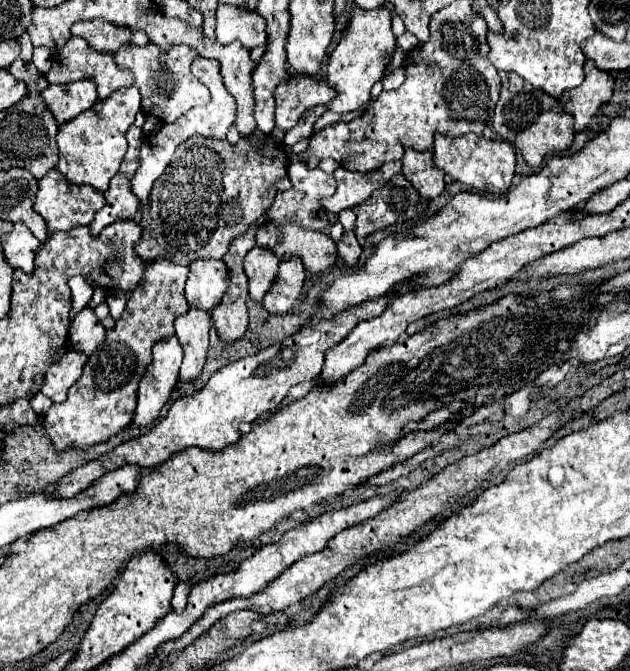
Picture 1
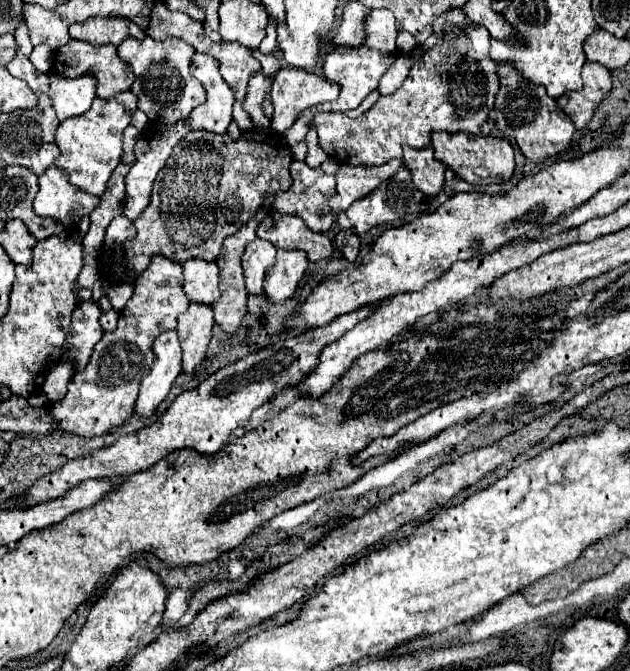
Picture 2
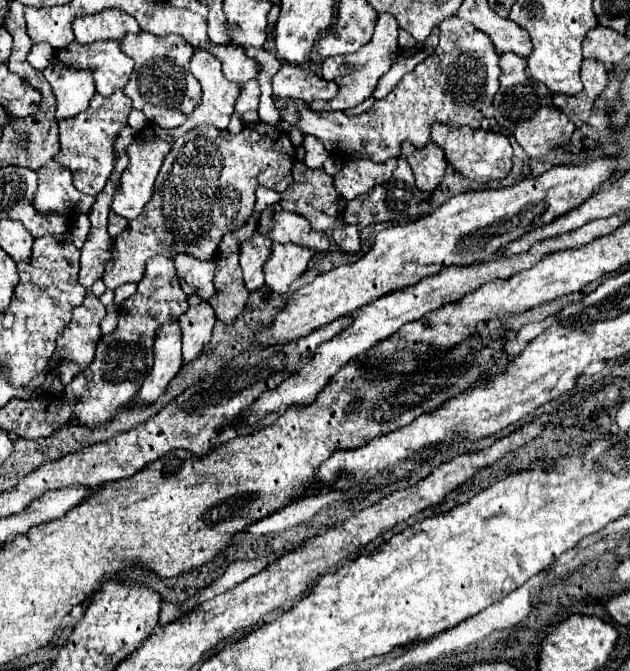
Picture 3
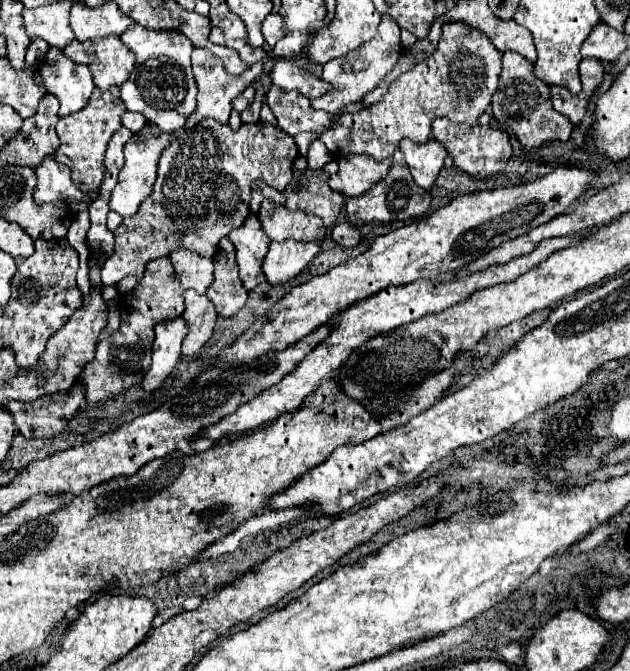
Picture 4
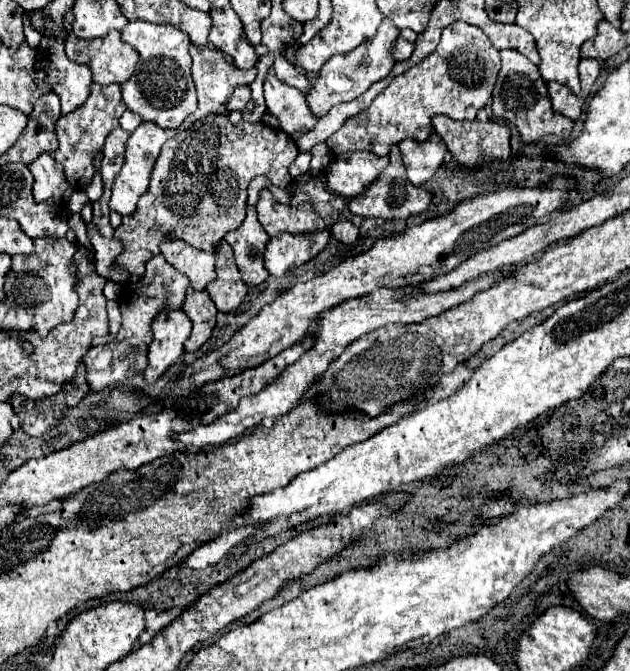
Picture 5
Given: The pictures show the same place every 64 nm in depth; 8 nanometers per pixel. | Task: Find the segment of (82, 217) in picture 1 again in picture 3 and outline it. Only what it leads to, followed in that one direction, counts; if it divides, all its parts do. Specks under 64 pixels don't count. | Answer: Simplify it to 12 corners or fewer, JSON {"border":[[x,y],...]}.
{"border":[[48,160],[38,170],[40,214],[86,214],[94,204],[68,168]]}

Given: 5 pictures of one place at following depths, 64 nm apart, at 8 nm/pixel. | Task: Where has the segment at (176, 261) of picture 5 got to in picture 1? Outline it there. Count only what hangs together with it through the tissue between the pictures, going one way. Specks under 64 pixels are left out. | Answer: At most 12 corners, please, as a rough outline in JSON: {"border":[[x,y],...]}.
{"border":[[220,260],[188,268],[190,308],[212,310],[228,288]]}

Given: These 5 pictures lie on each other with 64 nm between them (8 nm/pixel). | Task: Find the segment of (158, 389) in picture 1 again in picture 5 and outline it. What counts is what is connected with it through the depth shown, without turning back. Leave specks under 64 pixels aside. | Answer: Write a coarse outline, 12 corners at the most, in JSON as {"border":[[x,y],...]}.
{"border":[[182,310],[152,322],[146,384],[184,352],[192,322]]}

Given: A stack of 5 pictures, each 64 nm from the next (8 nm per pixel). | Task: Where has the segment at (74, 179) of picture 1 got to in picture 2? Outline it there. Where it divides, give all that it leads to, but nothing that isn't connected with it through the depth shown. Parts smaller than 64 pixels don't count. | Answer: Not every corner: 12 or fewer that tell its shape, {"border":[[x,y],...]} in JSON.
{"border":[[126,90],[60,122],[56,166],[104,194],[136,112]]}

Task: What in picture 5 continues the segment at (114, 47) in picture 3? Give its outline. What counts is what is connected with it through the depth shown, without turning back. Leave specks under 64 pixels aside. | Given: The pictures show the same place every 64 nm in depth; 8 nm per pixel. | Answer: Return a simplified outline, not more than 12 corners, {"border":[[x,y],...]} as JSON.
{"border":[[70,28],[66,54],[92,68],[94,82],[124,84],[140,54],[108,32],[80,40]]}

